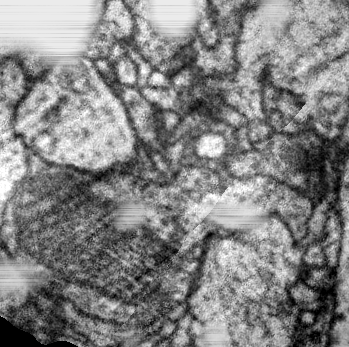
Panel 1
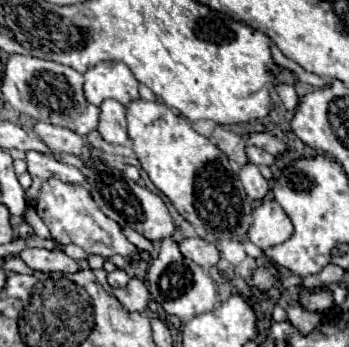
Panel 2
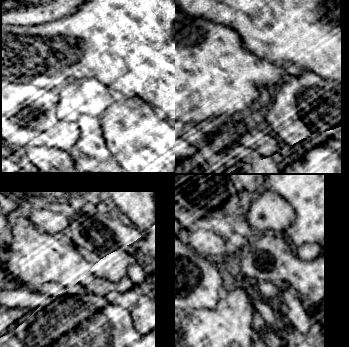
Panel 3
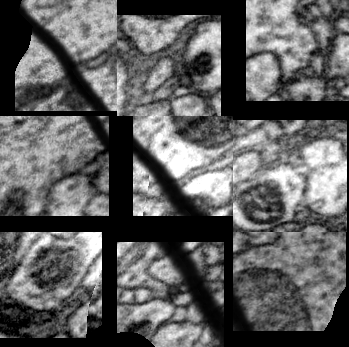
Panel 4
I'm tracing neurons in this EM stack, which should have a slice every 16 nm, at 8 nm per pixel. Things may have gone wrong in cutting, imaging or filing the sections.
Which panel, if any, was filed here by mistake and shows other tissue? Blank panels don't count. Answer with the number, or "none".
1

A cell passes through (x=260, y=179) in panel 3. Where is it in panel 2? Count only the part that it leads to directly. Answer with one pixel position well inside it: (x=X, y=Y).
(x=257, y=188)

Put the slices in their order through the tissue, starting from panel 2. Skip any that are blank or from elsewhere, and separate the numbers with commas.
2, 4, 3

